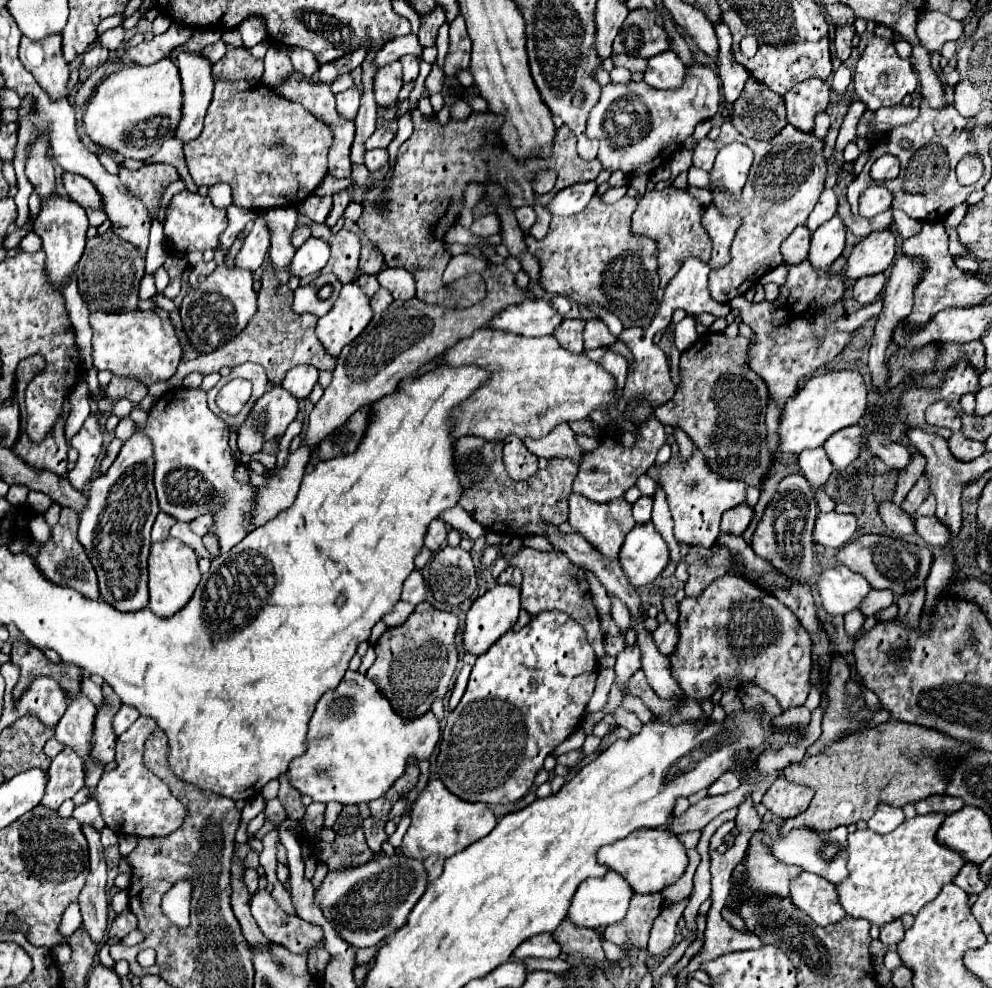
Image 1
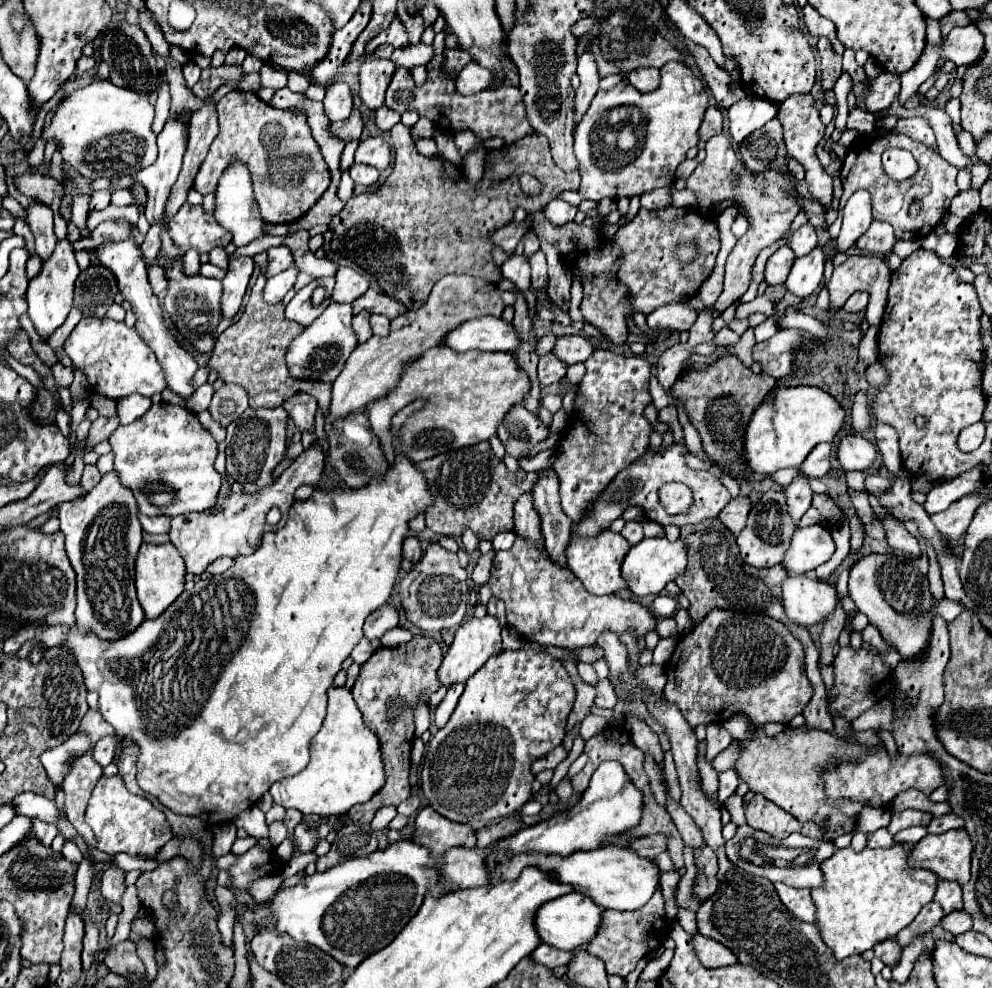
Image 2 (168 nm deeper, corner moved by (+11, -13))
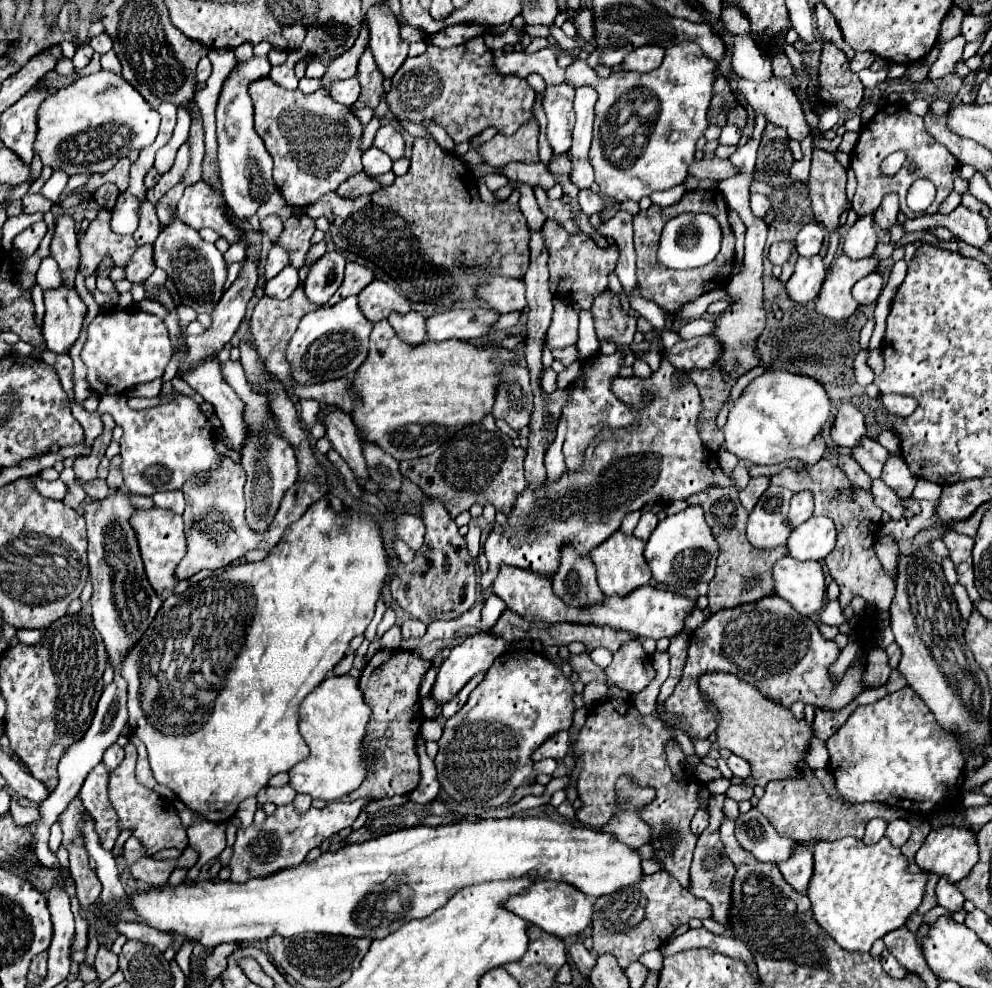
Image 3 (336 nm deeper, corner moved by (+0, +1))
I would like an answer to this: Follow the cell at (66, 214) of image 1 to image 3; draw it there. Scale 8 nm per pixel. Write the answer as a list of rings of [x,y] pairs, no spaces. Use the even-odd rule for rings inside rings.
[[[61,284],[59,288],[49,288],[43,292],[43,296],[43,338],[47,340],[47,348],[57,354],[67,354],[79,336],[87,306],[75,286],[67,284]]]

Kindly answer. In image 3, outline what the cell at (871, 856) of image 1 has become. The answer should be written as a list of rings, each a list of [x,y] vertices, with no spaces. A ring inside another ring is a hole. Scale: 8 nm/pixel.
[[[857,838],[819,842],[813,848],[813,858],[815,876],[807,890],[813,916],[845,950],[871,950],[877,938],[901,928],[925,896],[927,874],[911,874],[909,860],[887,838],[881,838],[873,846]]]

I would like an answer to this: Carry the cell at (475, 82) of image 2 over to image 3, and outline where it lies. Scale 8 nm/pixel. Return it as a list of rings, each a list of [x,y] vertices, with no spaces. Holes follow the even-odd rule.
[[[691,42],[667,48],[663,64],[647,74],[621,70],[611,72],[609,78],[601,78],[585,60],[559,68],[549,48],[535,54],[513,50],[495,58],[493,66],[499,74],[527,78],[527,74],[537,72],[547,84],[571,80],[573,87],[593,86],[599,92],[589,162],[595,170],[599,194],[603,198],[613,198],[615,202],[639,202],[655,190],[669,190],[681,184],[693,162],[695,144],[709,126],[707,108],[713,96],[717,64],[703,56],[701,48]]]

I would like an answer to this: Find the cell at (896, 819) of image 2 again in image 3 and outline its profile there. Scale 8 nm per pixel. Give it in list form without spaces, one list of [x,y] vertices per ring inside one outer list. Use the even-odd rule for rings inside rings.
[[[801,763],[799,768],[803,770],[803,776],[793,780],[783,780],[783,782],[769,782],[765,786],[765,796],[759,800],[757,810],[767,816],[767,820],[777,828],[777,832],[793,840],[811,840],[811,838],[821,838],[821,840],[841,840],[845,836],[853,838],[863,838],[865,826],[873,818],[883,818],[885,822],[893,822],[897,818],[903,818],[901,808],[891,808],[887,804],[853,804],[853,806],[843,806],[839,800],[829,798],[823,792],[821,782],[809,766]]]

